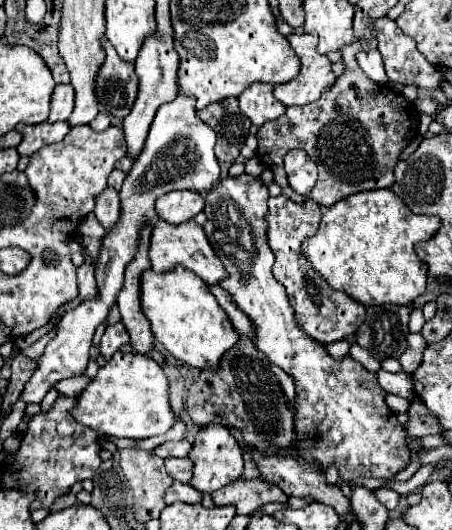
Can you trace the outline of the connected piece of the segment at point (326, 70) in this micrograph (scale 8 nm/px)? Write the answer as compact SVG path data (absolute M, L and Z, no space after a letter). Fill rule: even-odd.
M290 34L290 46L300 56L300 74L280 86L274 86L274 96L284 104L310 104L320 98L322 90L334 84L336 74L332 72L332 62L328 56L316 50L318 34Z

